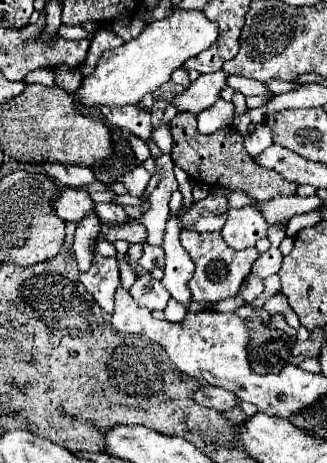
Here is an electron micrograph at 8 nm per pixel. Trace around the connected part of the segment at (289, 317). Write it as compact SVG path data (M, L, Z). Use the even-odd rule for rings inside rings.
M281 292L271 297L271 300L267 300L263 308L265 308L266 312L268 312L270 315L282 314L285 316L287 324L289 324L289 326L295 330L298 330L301 326L297 314L295 314L295 312L289 306L287 298L281 294Z

